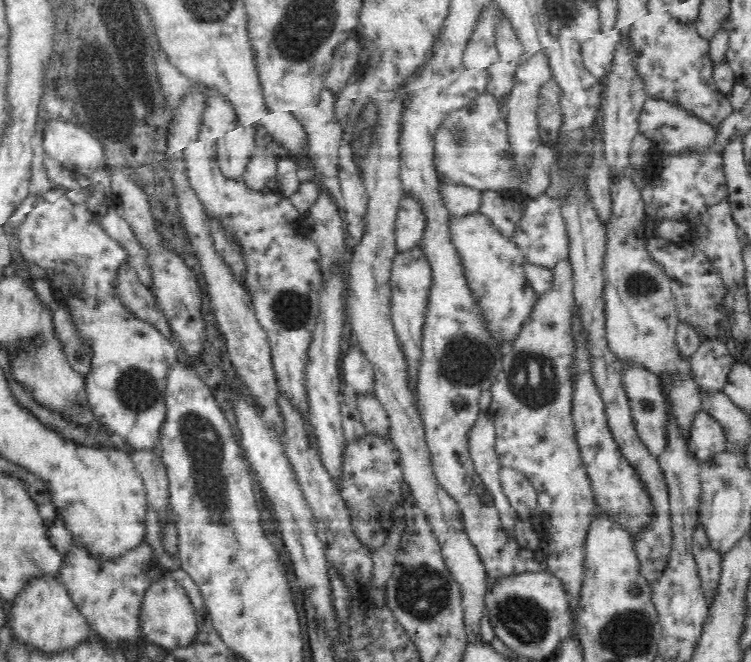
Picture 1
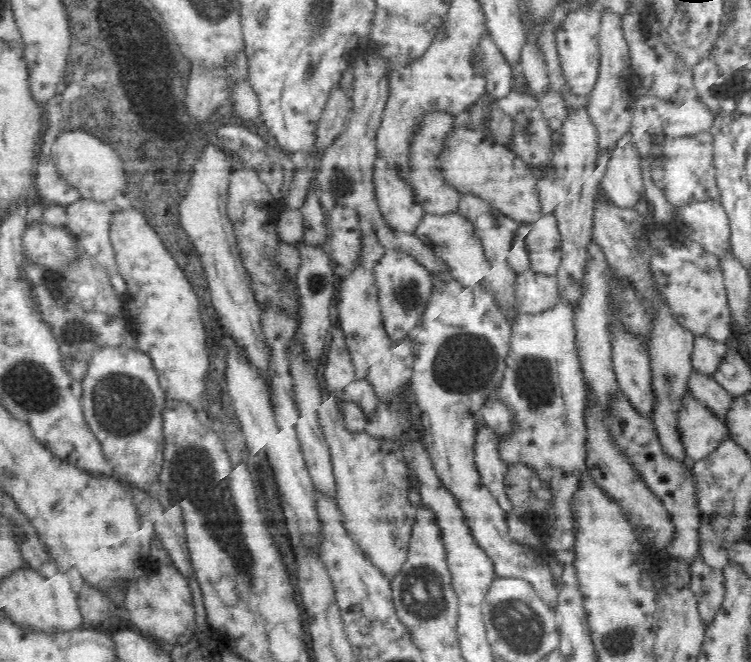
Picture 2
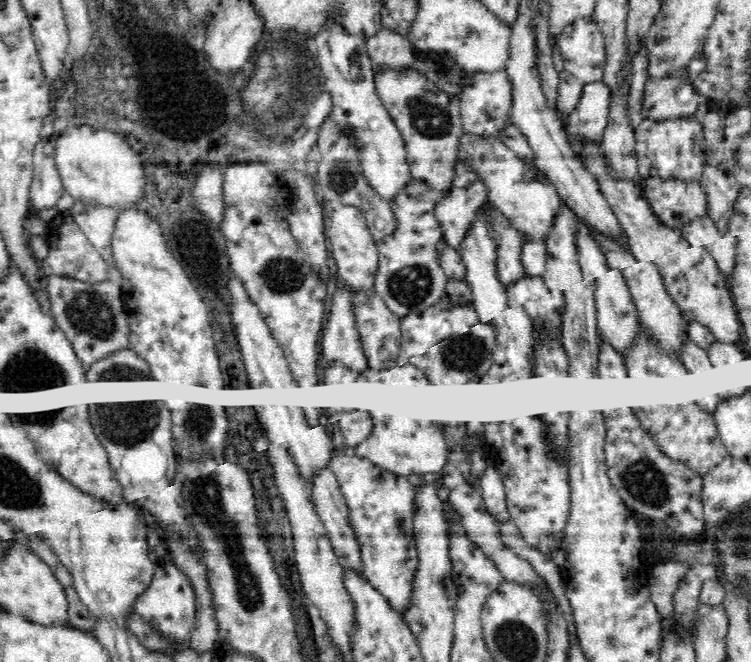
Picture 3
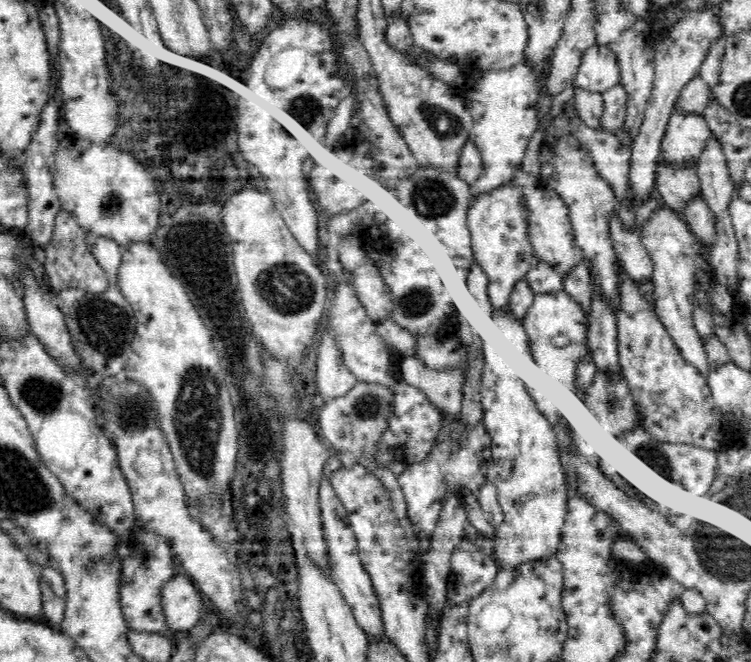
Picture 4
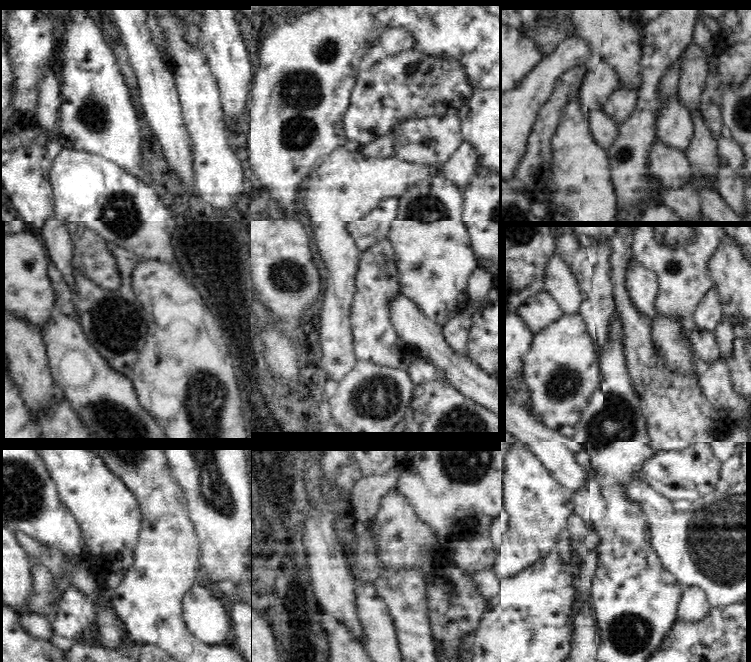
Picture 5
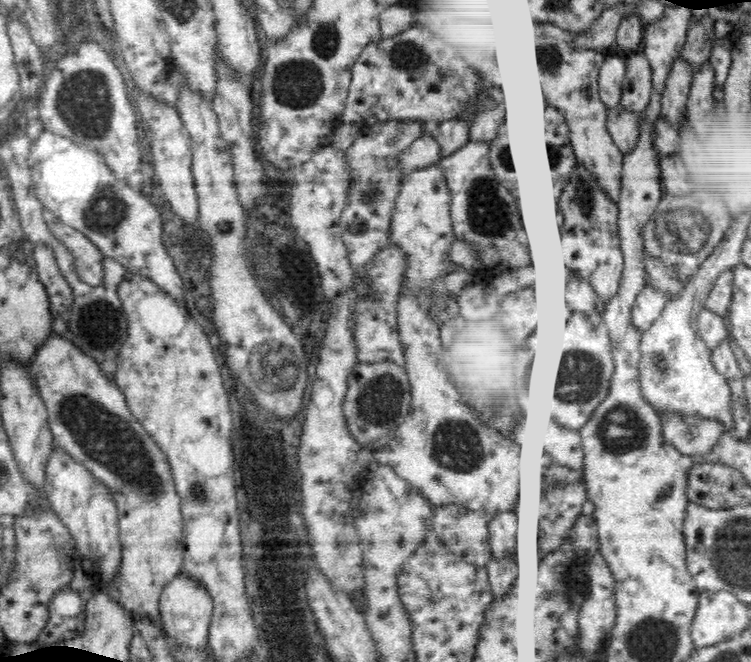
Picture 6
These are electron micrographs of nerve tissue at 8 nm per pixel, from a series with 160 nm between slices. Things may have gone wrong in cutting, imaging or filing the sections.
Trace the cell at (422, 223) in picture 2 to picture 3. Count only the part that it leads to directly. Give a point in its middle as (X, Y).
(456, 213)

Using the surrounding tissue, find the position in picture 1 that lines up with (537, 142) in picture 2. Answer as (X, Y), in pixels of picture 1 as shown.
(553, 134)

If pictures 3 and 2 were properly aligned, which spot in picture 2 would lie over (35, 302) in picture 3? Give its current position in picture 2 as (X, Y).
(34, 317)

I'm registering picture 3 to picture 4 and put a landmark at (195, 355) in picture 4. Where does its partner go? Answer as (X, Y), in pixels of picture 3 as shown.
(193, 344)

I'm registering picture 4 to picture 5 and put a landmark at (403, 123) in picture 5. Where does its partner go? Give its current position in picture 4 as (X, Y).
(410, 107)

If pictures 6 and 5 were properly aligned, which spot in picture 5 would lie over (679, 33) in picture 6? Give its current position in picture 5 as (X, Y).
(677, 37)

